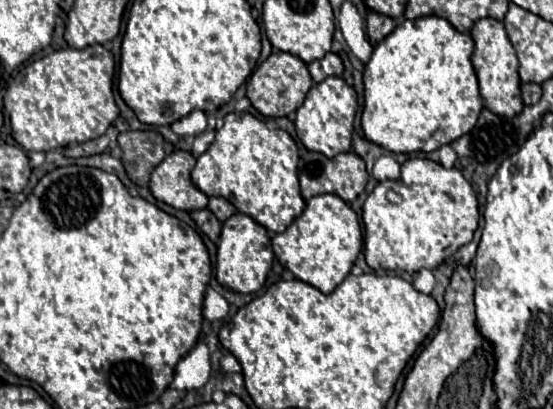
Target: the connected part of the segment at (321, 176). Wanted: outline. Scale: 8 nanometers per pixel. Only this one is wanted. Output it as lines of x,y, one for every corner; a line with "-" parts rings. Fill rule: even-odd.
307,151
307,153
303,153
303,157
299,161
299,181
301,181
301,193
303,193
305,201
319,195
319,193
335,193
343,201
349,203
365,189
367,179
369,179
369,175
365,171
365,161
353,151
339,153
333,159
327,159
321,153

